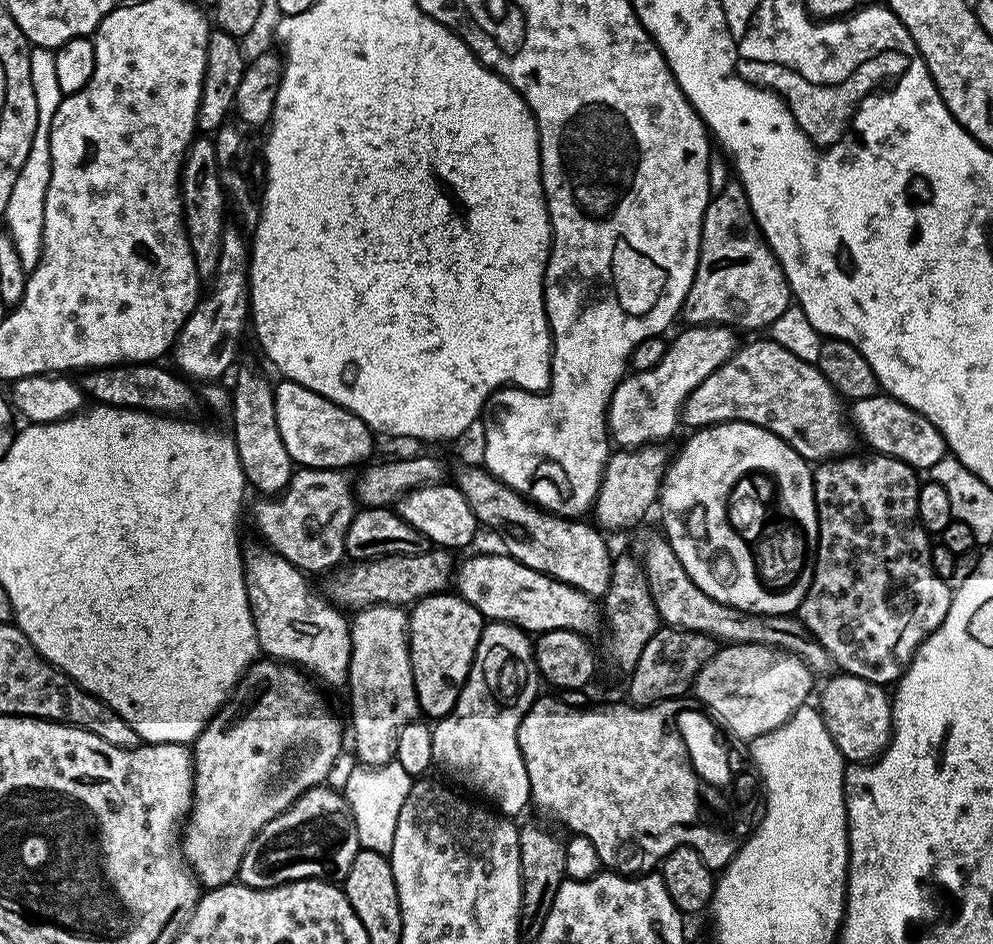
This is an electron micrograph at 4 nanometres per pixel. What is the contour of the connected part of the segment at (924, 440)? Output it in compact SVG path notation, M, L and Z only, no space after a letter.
M877 394L870 398L853 400L850 404L850 423L855 435L869 444L873 453L893 456L917 470L929 470L946 455L942 434L918 410L910 410L890 395Z

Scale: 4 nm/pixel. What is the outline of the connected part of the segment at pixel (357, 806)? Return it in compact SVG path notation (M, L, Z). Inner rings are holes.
M398 763L379 766L356 766L344 780L342 795L354 814L354 826L358 830L361 848L375 852L391 853L394 846L394 830L398 830L398 814L402 814L402 802L410 794L414 777L406 774Z

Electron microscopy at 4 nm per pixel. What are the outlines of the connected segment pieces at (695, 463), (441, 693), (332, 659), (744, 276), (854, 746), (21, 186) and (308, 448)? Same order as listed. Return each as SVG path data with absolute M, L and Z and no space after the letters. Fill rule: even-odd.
M730 422L729 424L711 424L709 428L693 431L692 436L680 448L680 453L671 457L668 470L664 474L664 483L660 485L658 508L664 511L663 535L668 545L678 554L678 562L690 574L690 578L710 598L728 604L743 612L757 612L767 616L786 616L795 613L800 607L802 598L806 598L806 590L812 581L806 574L800 581L786 590L769 590L756 585L752 580L752 564L748 564L748 552L736 540L736 534L730 526L724 525L724 492L728 492L728 484L744 472L744 468L769 468L776 472L782 482L784 500L790 502L791 508L800 515L810 530L808 536L813 542L818 538L818 518L816 517L816 499L812 485L813 469L809 461L803 460L782 438L778 438L770 430L759 428L746 422Z
M433 594L411 605L408 618L408 643L412 645L412 669L416 700L428 718L448 716L458 702L458 694L470 674L478 638L486 623L469 600L458 594Z
M267 546L259 547L253 552L250 550L244 552L244 577L261 653L277 662L307 670L321 685L343 685L348 679L348 663L352 653L352 629L349 617L335 604L325 599L317 589L316 593L308 585L309 577L295 568L286 558L282 558Z
M729 182L709 199L704 211L696 277L684 299L683 319L688 319L692 326L722 324L733 330L768 330L774 318L790 307L793 300L786 274L760 233L744 188L739 182Z
M832 674L825 680L828 681L820 692L818 707L830 738L834 738L834 746L838 746L845 761L858 764L875 761L892 740L892 701L889 693L884 693L885 685L847 674Z
M33 47L30 56L30 79L34 81L34 94L38 98L38 130L34 130L34 143L30 146L30 154L18 174L14 191L10 193L10 203L6 206L6 214L2 218L7 235L11 236L18 250L18 258L22 258L22 266L26 270L36 267L40 260L40 251L44 245L44 211L46 210L46 186L50 186L50 126L54 122L54 114L58 110L62 93L58 86L58 73L54 62L55 53L48 48Z
M281 379L279 383L275 385L274 410L278 414L282 442L290 450L293 465L348 470L351 464L365 463L363 460L372 452L374 432L362 418L298 382Z

